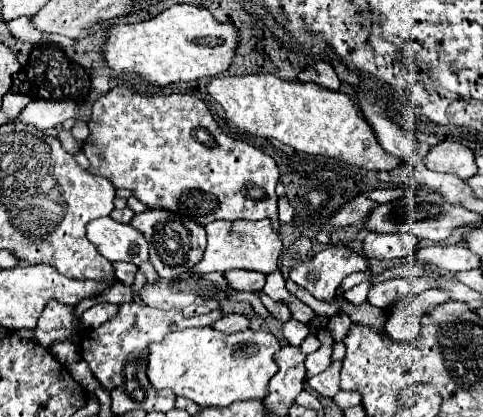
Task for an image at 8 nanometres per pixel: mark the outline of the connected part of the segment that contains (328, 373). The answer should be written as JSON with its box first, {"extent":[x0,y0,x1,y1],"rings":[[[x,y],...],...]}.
{"extent":[308,341,346,397],"rings":[[[334,341],[332,345],[332,363],[326,371],[320,375],[314,375],[308,379],[308,385],[322,397],[334,397],[340,391],[340,369],[342,369],[342,359],[344,359],[346,347],[342,341]]]}

